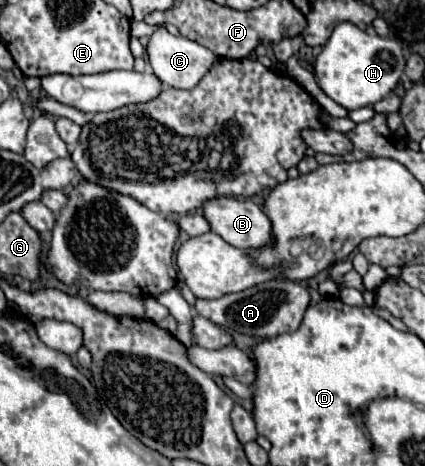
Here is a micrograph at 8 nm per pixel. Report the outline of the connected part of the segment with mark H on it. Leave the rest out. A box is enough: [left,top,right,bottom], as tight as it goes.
[315,22,405,110]

